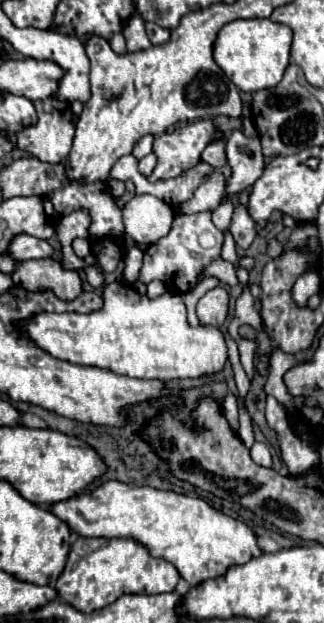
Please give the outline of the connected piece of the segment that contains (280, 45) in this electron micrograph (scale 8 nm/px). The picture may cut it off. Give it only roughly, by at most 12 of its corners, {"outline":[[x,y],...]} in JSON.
{"outline":[[268,18],[224,24],[214,60],[242,92],[276,86],[292,30]]}

